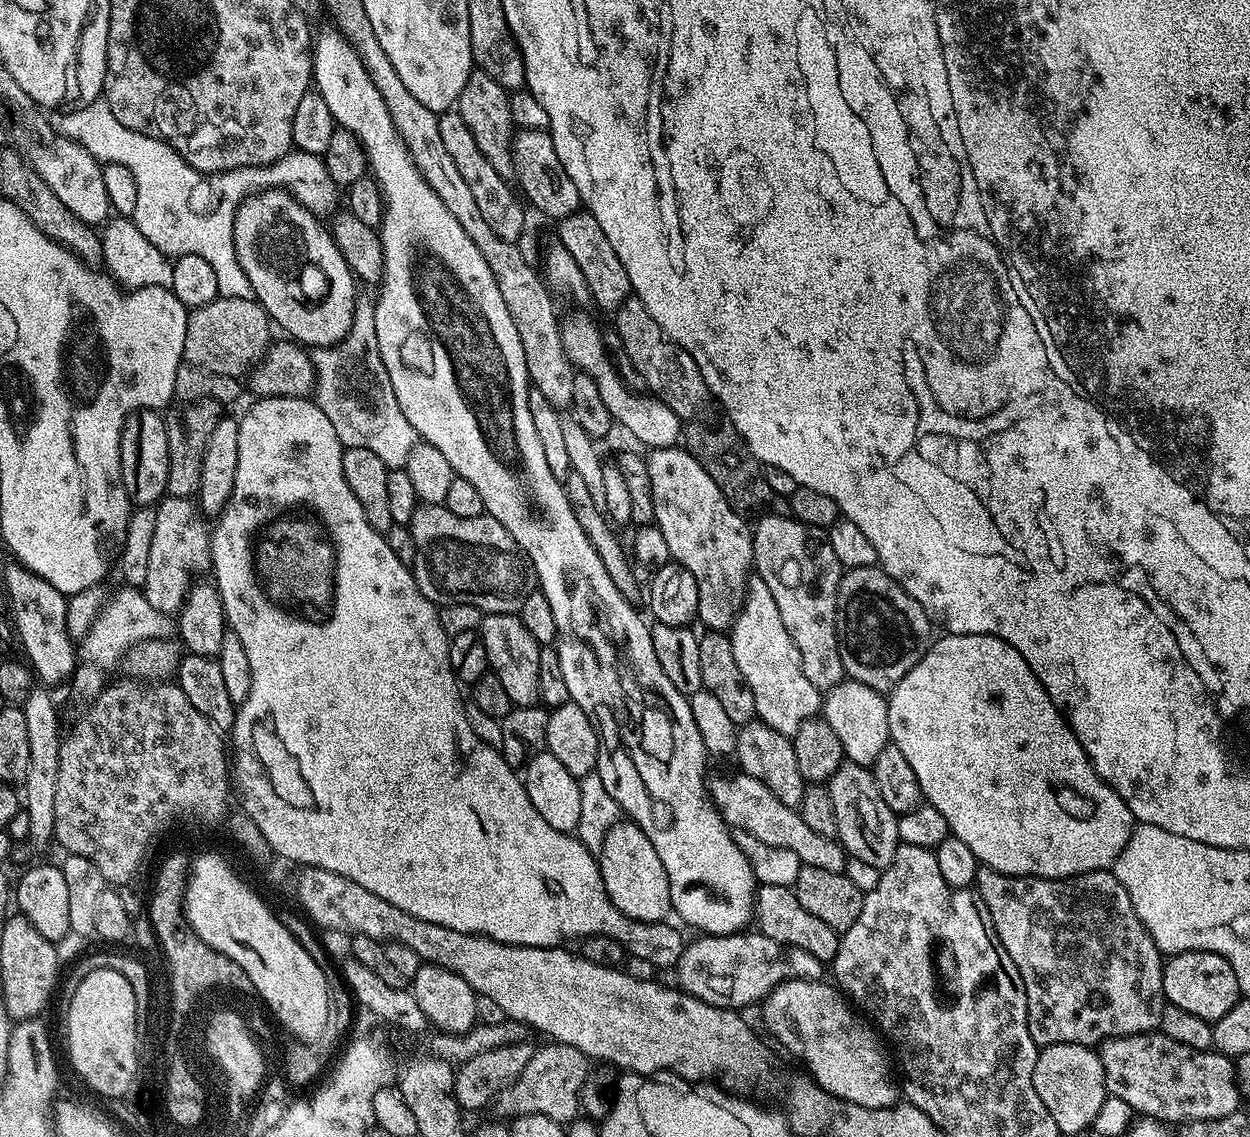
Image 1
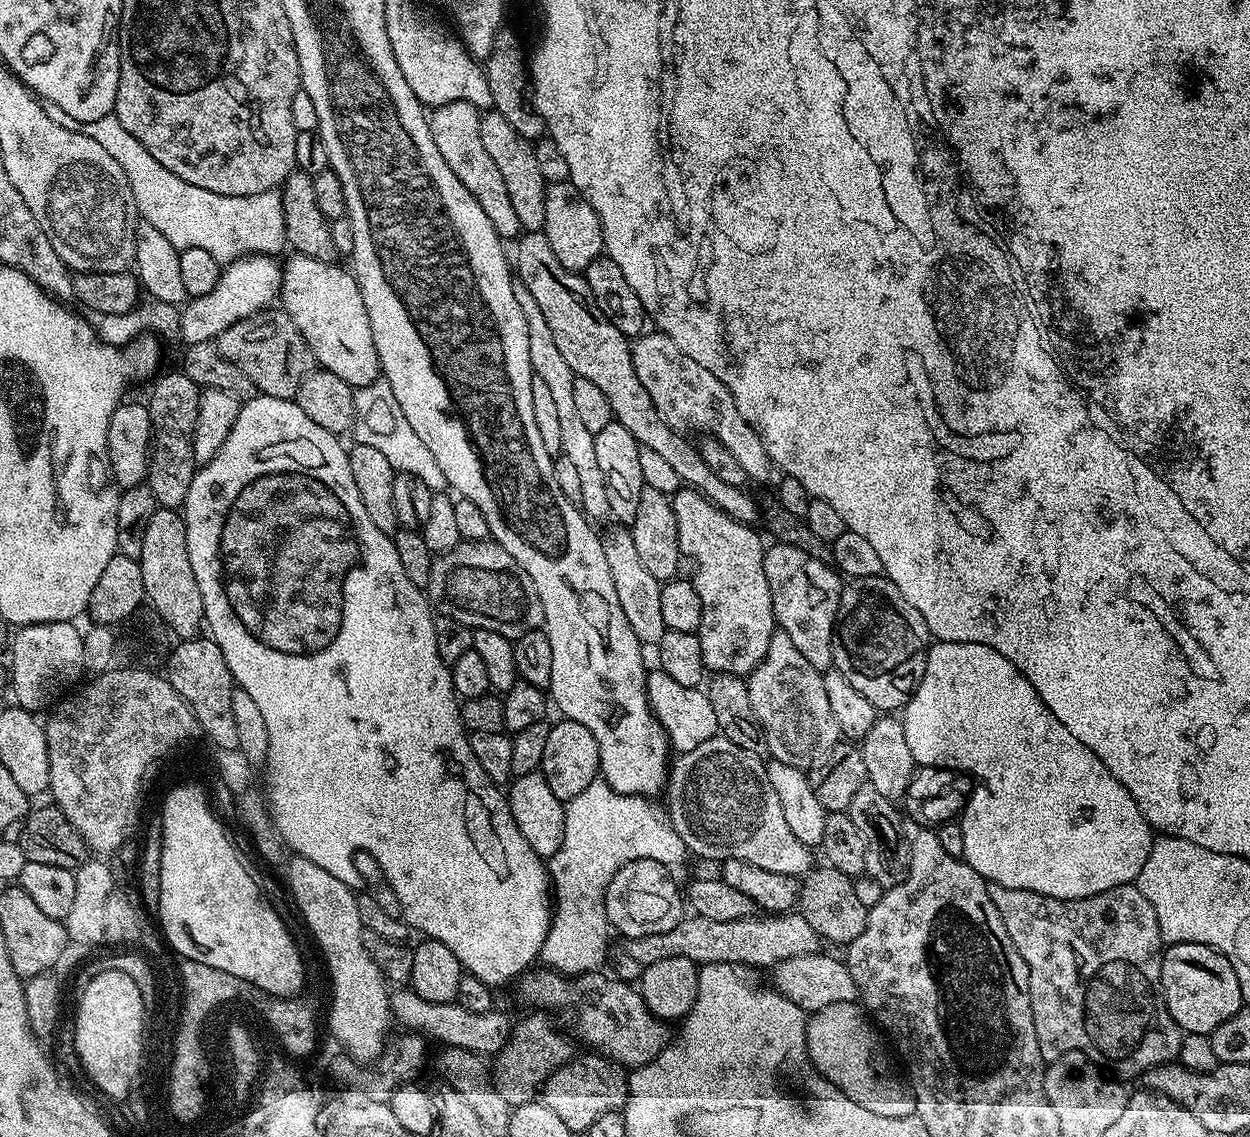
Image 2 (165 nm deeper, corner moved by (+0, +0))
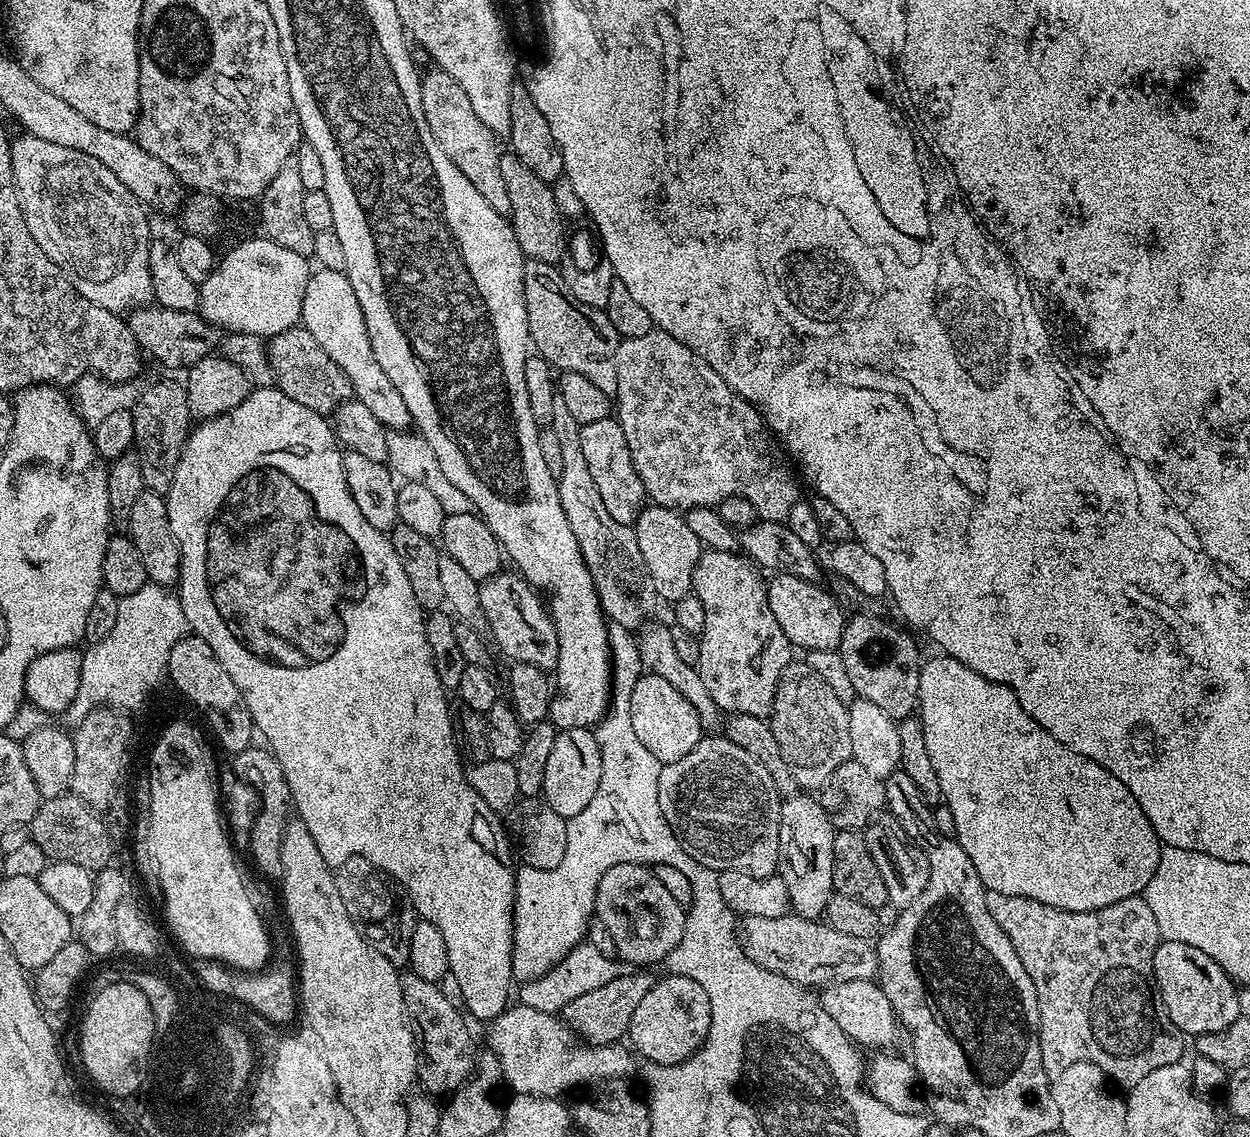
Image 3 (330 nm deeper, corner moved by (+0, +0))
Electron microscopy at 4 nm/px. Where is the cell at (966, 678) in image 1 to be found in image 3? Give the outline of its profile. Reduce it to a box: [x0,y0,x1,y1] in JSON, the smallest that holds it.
[918,655,1162,912]

